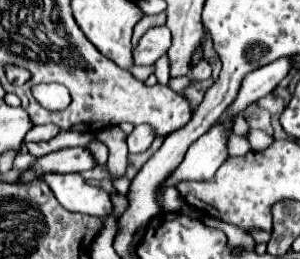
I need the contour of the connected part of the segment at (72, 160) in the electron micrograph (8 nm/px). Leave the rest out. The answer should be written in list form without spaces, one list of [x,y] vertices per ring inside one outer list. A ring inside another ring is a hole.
[[[72,147],[56,153],[38,157],[26,171],[20,173],[18,183],[30,183],[32,179],[42,177],[44,173],[82,173],[94,167],[94,159],[88,149]]]

